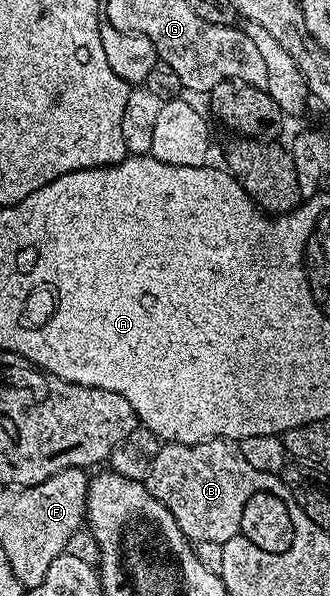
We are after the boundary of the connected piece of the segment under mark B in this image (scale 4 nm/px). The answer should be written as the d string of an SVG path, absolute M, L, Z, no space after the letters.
M208 439L195 445L162 442L155 461L151 461L147 486L155 498L160 499L163 506L173 514L175 521L179 521L179 529L183 529L183 533L194 544L217 542L225 545L229 538L240 536L243 505L247 505L255 493L271 493L286 501L292 500L295 495L294 488L280 474L263 473L247 465L247 457L243 457L240 446L232 439Z

